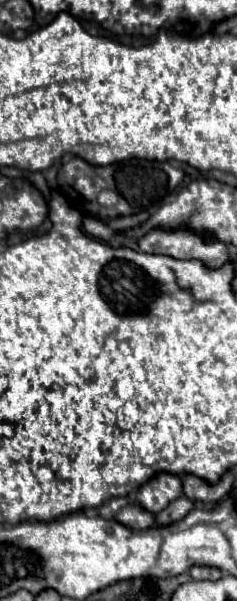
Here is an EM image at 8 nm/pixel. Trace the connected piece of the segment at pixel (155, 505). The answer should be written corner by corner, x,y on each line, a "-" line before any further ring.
157,473
137,491
137,501
151,513
161,513
173,499
181,495
181,479
173,473

